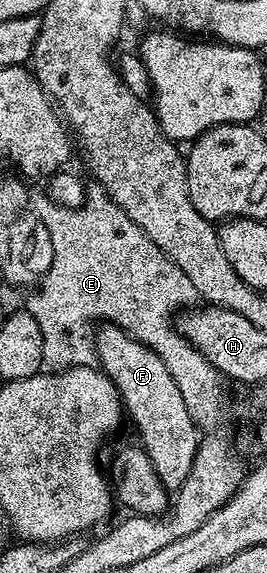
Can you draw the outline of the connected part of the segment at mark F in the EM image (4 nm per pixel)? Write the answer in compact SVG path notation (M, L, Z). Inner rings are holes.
M100 325L93 337L98 365L117 388L126 417L129 422L131 418L135 425L140 438L138 441L149 456L153 468L162 471L163 466L179 466L183 462L183 454L192 456L197 453L201 439L200 427L189 416L189 408L185 408L185 396L181 396L177 380L169 376L165 360L129 336L120 326Z

